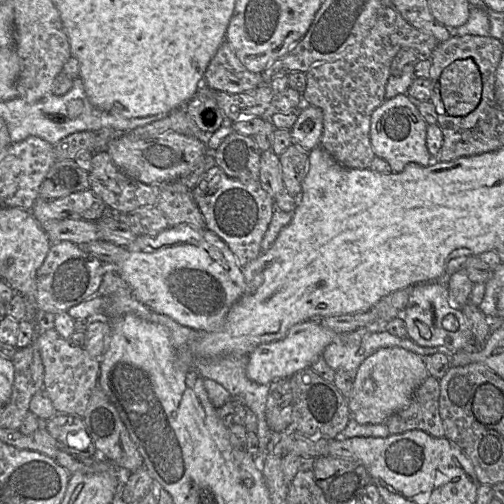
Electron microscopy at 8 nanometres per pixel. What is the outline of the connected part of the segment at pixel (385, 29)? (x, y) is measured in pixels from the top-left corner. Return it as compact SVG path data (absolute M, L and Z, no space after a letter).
M383 5L375 25L358 48L344 56L312 66L306 74L306 88L302 93L304 105L312 105L323 112L323 131L320 145L346 168L369 168L375 154L369 130L372 112L386 99L385 90L391 62L399 50L411 48L421 57L429 58L439 41L406 21L394 6Z

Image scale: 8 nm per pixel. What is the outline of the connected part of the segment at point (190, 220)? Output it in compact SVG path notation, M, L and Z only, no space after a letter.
M179 181L160 185L156 206L164 213L170 227L186 224L196 229L206 228L204 217L192 196L191 189Z

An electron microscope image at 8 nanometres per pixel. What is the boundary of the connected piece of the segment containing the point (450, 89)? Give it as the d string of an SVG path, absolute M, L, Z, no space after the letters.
M459 59L449 64L442 71L439 83L441 99L450 116L466 116L480 103L482 77L473 59Z

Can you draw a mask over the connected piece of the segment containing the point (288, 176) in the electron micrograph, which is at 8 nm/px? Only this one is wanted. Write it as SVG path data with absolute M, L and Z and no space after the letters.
M292 143L279 155L284 187L291 196L302 191L302 181L308 167L308 153Z

